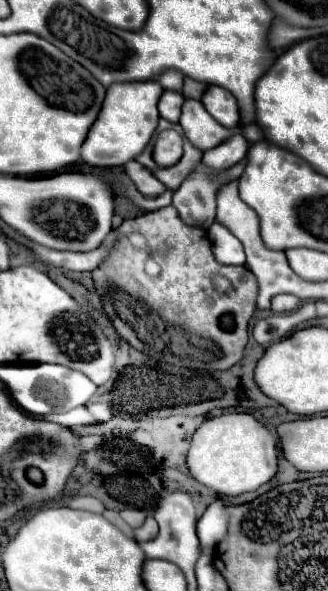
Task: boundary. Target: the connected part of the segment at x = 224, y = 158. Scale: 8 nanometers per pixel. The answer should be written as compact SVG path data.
M235 134L227 138L223 144L219 144L217 148L203 152L203 164L211 164L211 168L227 170L247 154L247 148L249 148L247 140L241 134Z

